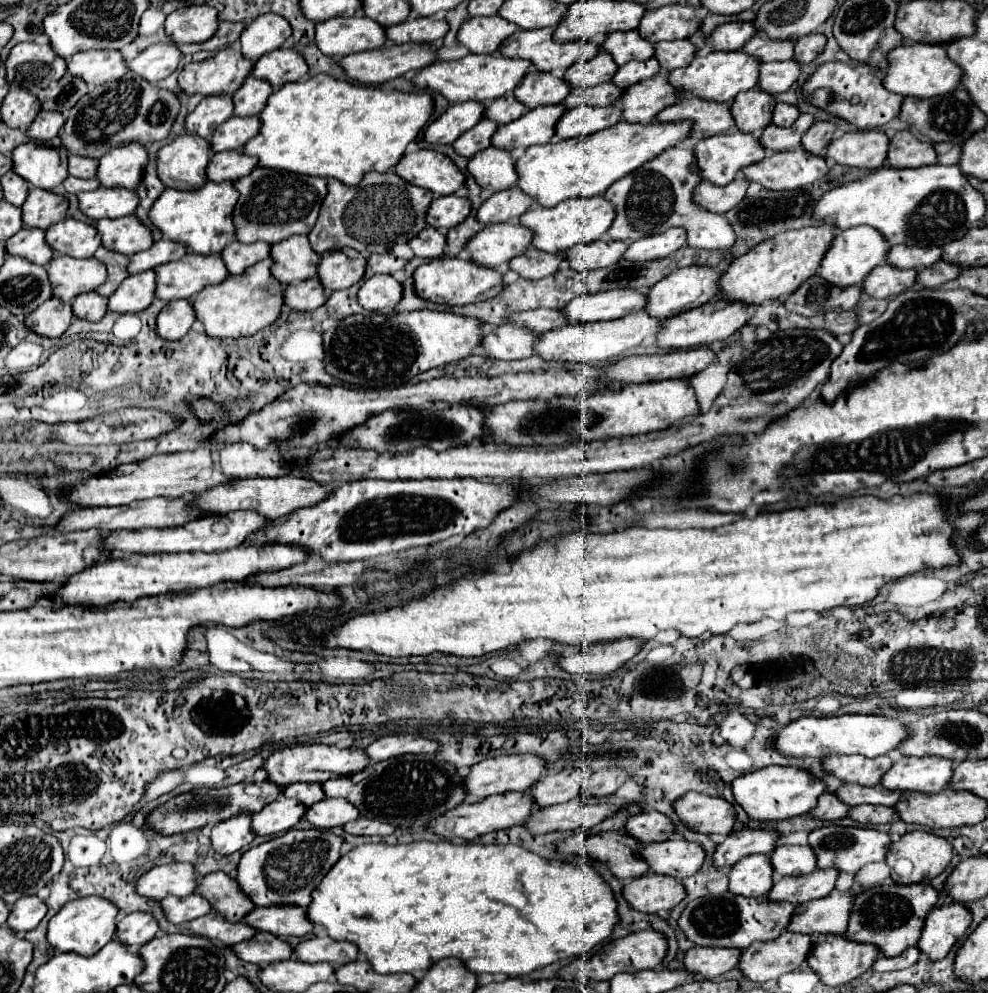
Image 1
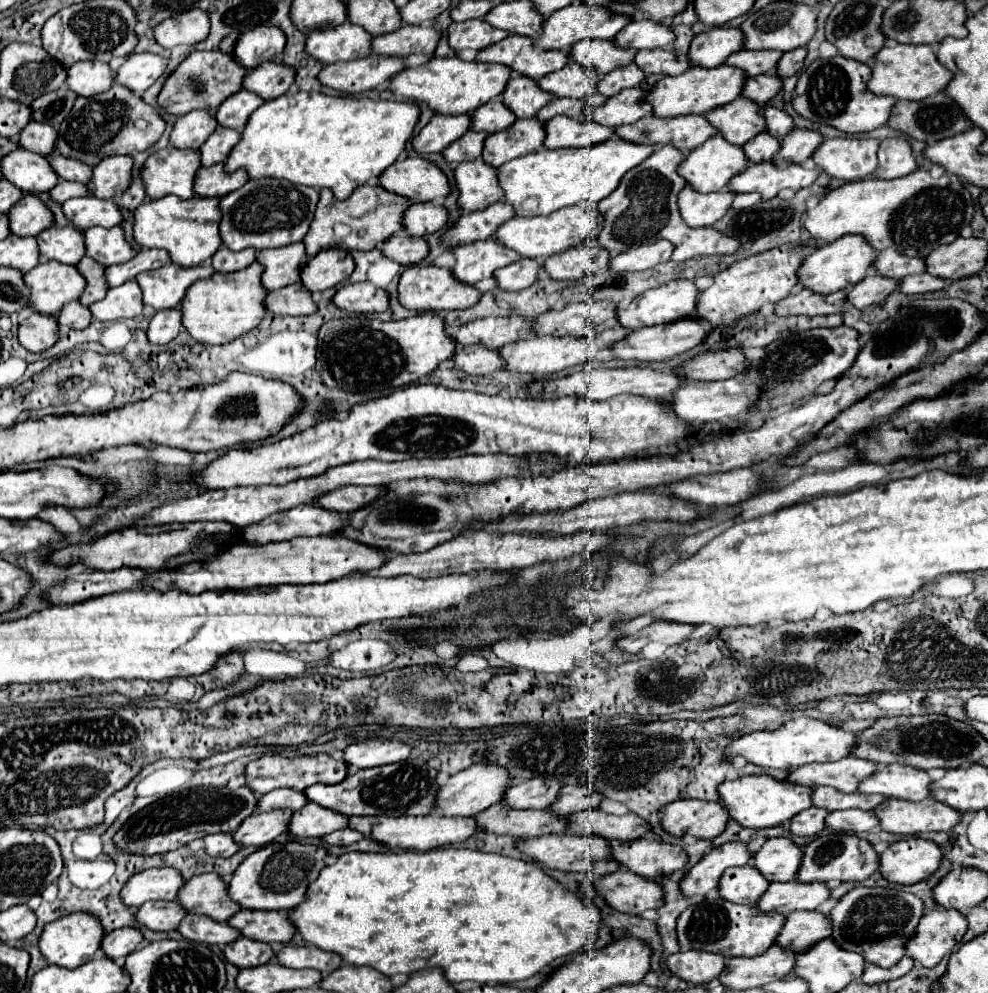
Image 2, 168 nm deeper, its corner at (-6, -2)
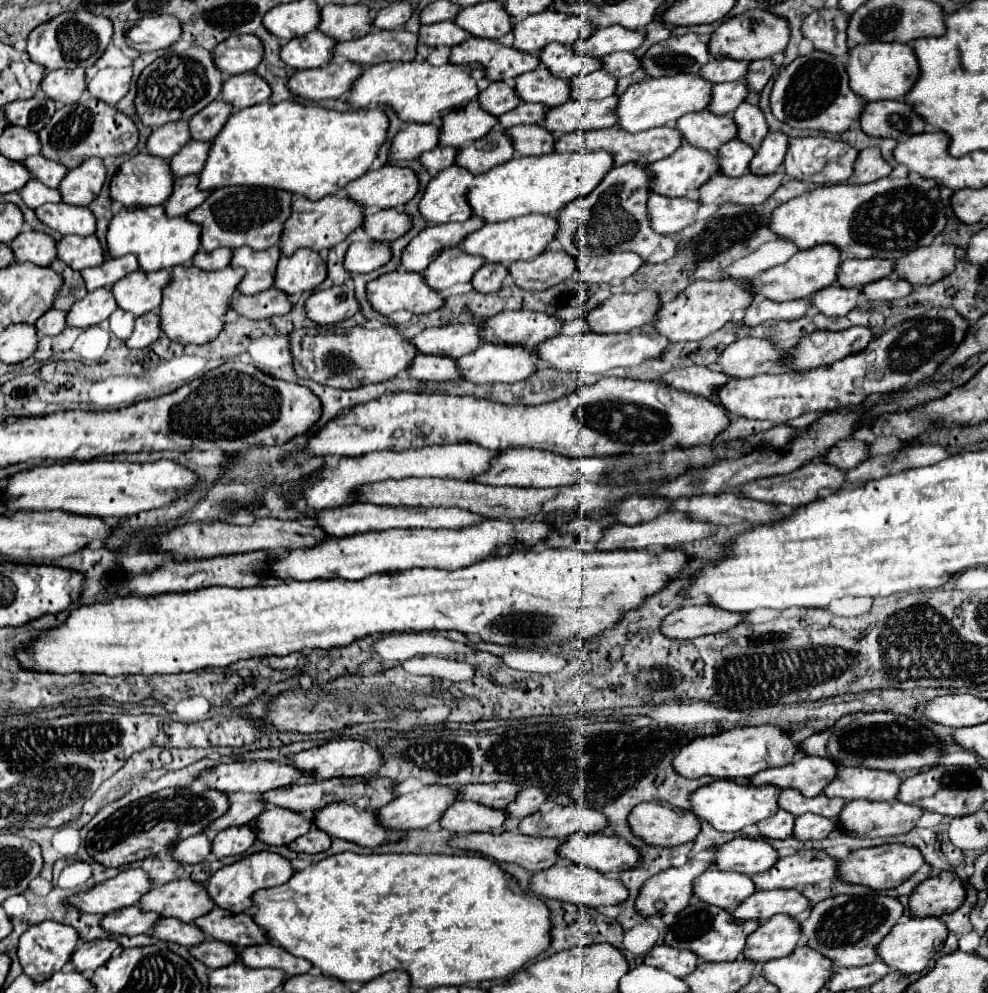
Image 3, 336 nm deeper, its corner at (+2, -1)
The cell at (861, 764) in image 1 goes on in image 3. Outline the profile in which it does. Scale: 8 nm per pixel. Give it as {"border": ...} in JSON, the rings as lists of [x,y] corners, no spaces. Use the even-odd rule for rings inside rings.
{"border":[[[798,756],[788,766],[768,768],[754,774],[750,778],[750,784],[772,784],[778,788],[792,788],[806,798],[814,798],[822,794],[824,786],[832,780],[832,774],[836,774],[836,764],[832,760],[820,756]]]}

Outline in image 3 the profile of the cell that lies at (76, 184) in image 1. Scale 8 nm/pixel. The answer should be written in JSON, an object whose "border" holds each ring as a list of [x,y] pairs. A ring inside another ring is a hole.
{"border":[[[28,180],[24,184],[24,188],[20,188],[18,194],[24,200],[24,204],[32,210],[42,206],[42,204],[48,204],[48,202],[60,202],[60,192],[58,190],[52,190],[52,188],[44,186],[42,182],[36,182],[36,180]]]}

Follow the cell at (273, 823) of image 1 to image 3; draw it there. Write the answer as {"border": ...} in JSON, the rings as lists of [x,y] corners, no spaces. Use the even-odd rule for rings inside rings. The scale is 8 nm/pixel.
{"border":[[[248,826],[228,828],[214,836],[212,854],[218,860],[228,858],[228,856],[240,856],[250,848],[252,842],[254,842],[254,838],[252,838],[252,830],[248,830]]]}

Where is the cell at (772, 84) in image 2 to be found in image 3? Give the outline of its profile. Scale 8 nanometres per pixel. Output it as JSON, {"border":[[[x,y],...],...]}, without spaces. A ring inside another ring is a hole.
{"border":[[[744,81],[716,84],[712,88],[708,110],[712,114],[732,114],[748,95],[749,90]]]}

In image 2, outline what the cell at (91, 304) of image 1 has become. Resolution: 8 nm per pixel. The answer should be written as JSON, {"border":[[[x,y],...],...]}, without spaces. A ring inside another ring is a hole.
{"border":[[[72,301],[60,311],[58,323],[68,325],[72,329],[86,329],[92,323],[92,313],[80,301]]]}

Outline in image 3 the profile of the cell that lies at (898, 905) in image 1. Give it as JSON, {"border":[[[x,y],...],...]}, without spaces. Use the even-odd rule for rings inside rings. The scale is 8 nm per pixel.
{"border":[[[876,892],[866,896],[836,896],[812,906],[810,918],[800,922],[800,930],[808,938],[808,946],[832,960],[834,968],[854,968],[878,960],[874,948],[888,930],[892,930],[900,916],[902,904],[890,896]]]}

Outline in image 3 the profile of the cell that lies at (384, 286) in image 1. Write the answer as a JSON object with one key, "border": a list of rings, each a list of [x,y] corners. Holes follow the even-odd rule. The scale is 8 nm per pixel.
{"border":[[[334,286],[322,292],[314,292],[306,304],[306,318],[318,326],[330,326],[352,318],[358,312],[358,302],[354,298],[352,288]]]}

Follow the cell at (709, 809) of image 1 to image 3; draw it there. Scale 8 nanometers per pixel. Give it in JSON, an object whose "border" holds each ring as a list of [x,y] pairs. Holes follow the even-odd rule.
{"border":[[[644,802],[644,804],[636,806],[632,810],[632,814],[628,816],[628,826],[634,836],[642,838],[648,846],[656,846],[656,848],[672,848],[672,846],[686,844],[686,842],[694,840],[700,832],[700,820],[694,818],[694,814],[690,810],[686,810],[686,812],[678,810],[668,802]]]}

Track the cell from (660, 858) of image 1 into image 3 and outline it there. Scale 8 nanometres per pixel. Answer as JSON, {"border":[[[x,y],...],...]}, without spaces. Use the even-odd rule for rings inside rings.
{"border":[[[576,832],[558,846],[562,860],[572,860],[584,868],[598,870],[602,874],[618,874],[636,866],[636,850],[628,846],[620,836],[606,834],[584,834]]]}

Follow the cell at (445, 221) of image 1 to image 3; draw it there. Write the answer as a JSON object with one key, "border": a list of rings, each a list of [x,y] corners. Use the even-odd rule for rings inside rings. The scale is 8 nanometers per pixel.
{"border":[[[398,208],[378,210],[364,216],[362,230],[376,242],[392,242],[410,230],[410,218]]]}

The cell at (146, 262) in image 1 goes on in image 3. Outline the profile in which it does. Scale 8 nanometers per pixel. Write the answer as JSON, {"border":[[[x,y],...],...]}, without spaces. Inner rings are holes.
{"border":[[[128,254],[124,258],[108,258],[96,268],[80,270],[80,274],[86,282],[88,292],[92,292],[96,288],[110,288],[112,284],[116,284],[120,278],[124,278],[126,274],[130,274],[134,270],[138,270],[136,258],[132,258],[132,254]]]}

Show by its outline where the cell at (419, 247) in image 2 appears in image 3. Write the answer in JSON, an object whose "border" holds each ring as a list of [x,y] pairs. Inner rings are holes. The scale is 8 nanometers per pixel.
{"border":[[[362,240],[352,242],[346,256],[344,256],[344,268],[350,274],[368,274],[380,266],[384,266],[390,260],[390,248],[382,242]]]}

